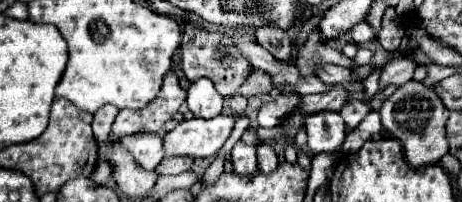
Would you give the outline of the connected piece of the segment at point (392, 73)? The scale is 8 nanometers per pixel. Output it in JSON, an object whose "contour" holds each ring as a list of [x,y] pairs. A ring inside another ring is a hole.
{"contour":[[[401,57],[401,59],[391,61],[391,63],[381,71],[379,89],[385,89],[387,85],[397,85],[397,87],[399,87],[399,85],[411,81],[415,67],[417,67],[415,61],[409,59],[409,57]]]}

